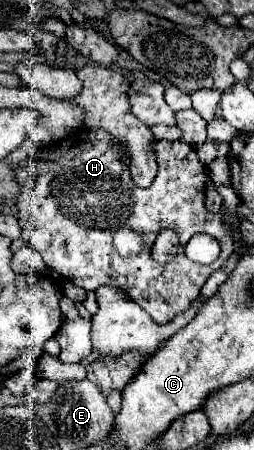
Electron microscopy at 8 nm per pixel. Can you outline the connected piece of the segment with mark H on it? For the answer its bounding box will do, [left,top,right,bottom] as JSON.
[19,128,233,322]

